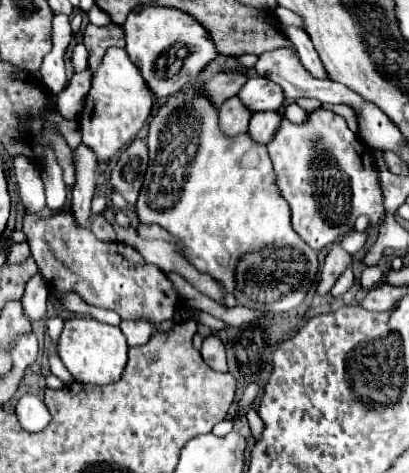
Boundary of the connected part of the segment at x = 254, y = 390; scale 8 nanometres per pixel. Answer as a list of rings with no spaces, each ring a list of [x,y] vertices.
[[[255,381],[251,383],[246,390],[244,391],[243,398],[238,403],[238,412],[234,417],[234,420],[238,420],[238,416],[240,411],[243,409],[244,402],[254,402],[256,397],[258,396],[260,392],[260,383],[259,381]]]

